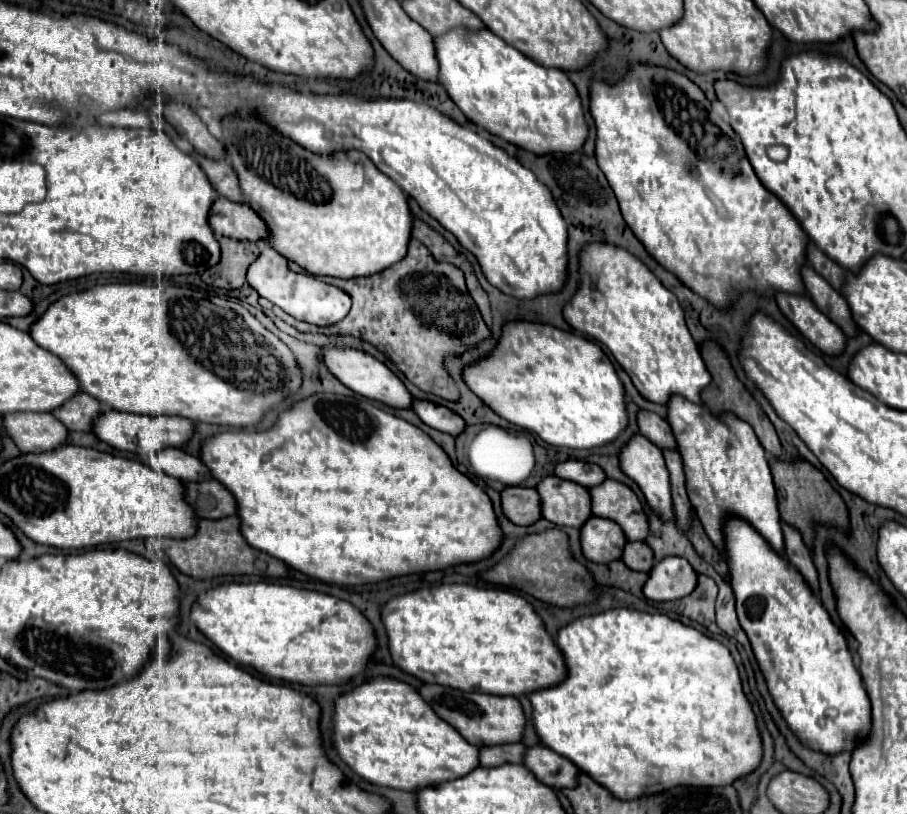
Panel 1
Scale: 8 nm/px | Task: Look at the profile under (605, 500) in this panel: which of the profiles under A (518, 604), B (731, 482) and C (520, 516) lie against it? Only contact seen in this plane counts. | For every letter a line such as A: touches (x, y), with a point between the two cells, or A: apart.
A: apart
B: apart
C: apart

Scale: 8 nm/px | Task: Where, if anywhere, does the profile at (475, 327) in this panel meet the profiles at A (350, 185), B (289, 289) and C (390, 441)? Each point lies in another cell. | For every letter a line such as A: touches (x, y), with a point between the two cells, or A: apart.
A: touches (373, 273)
B: touches (341, 290)
C: apart

